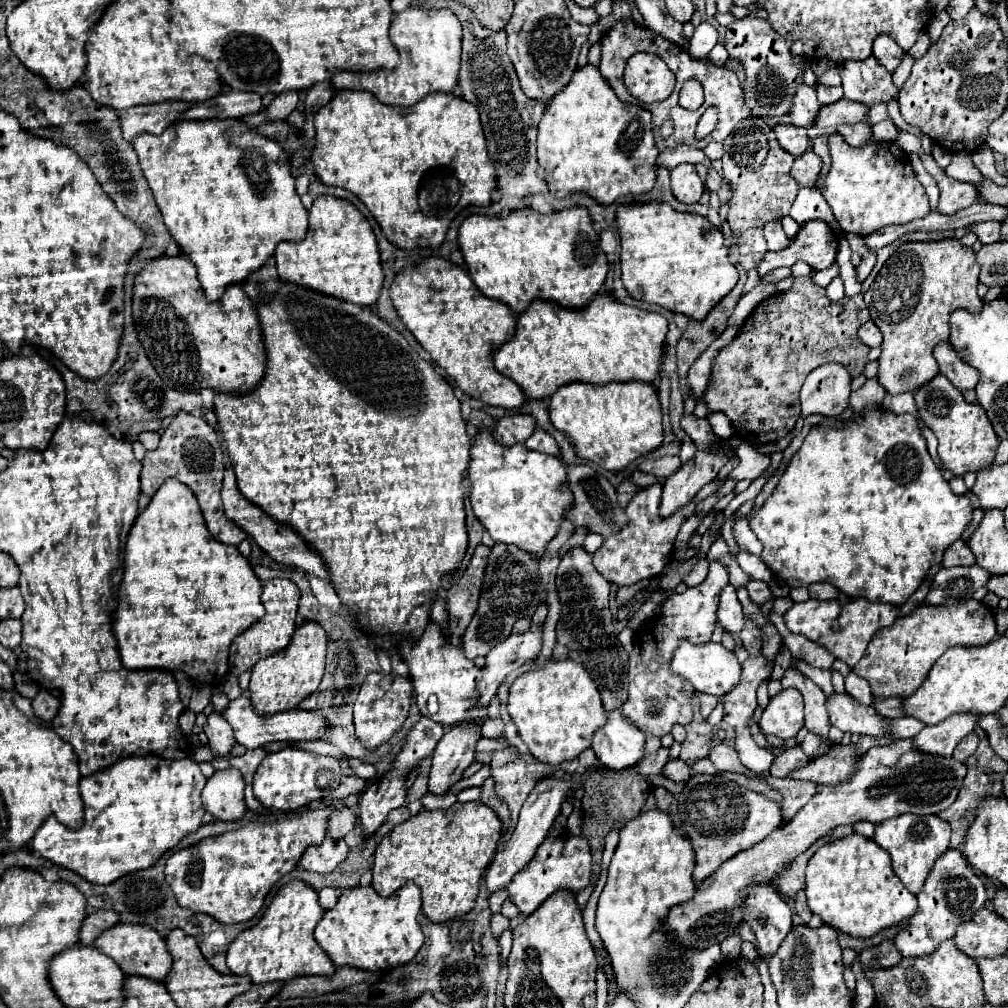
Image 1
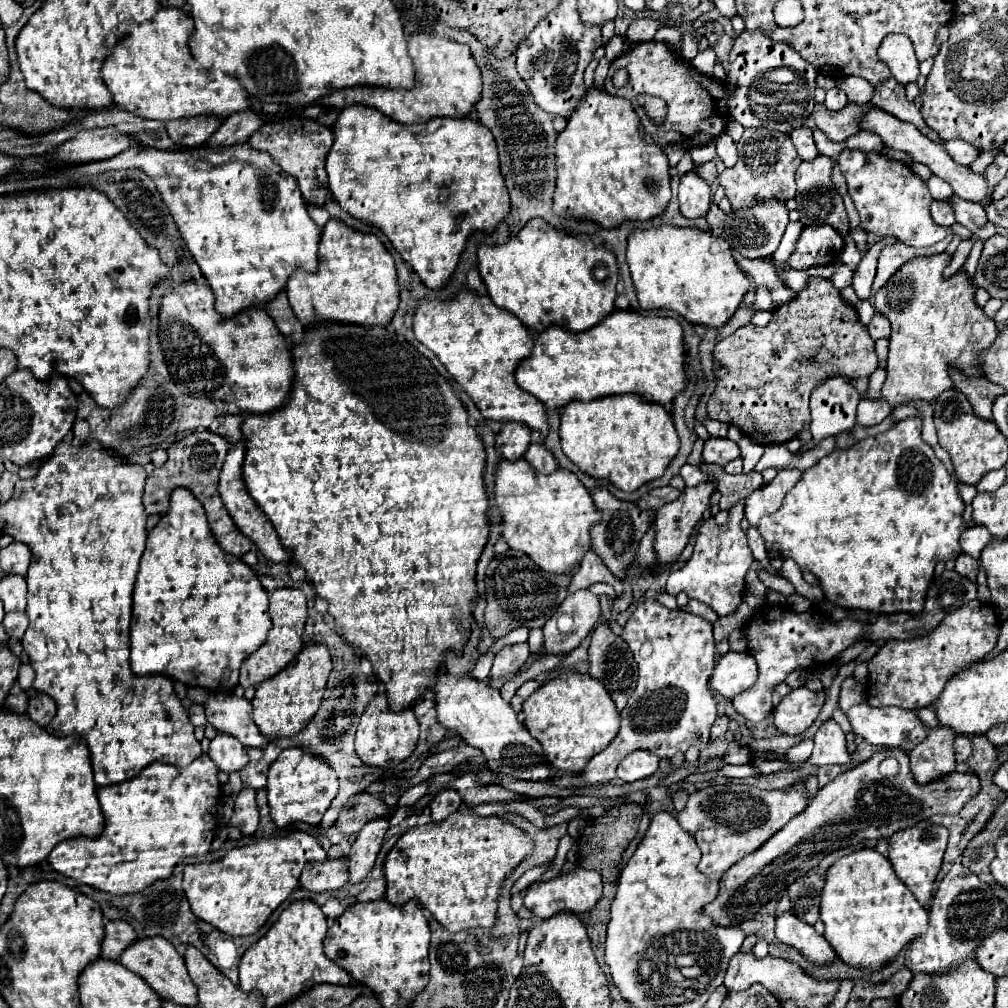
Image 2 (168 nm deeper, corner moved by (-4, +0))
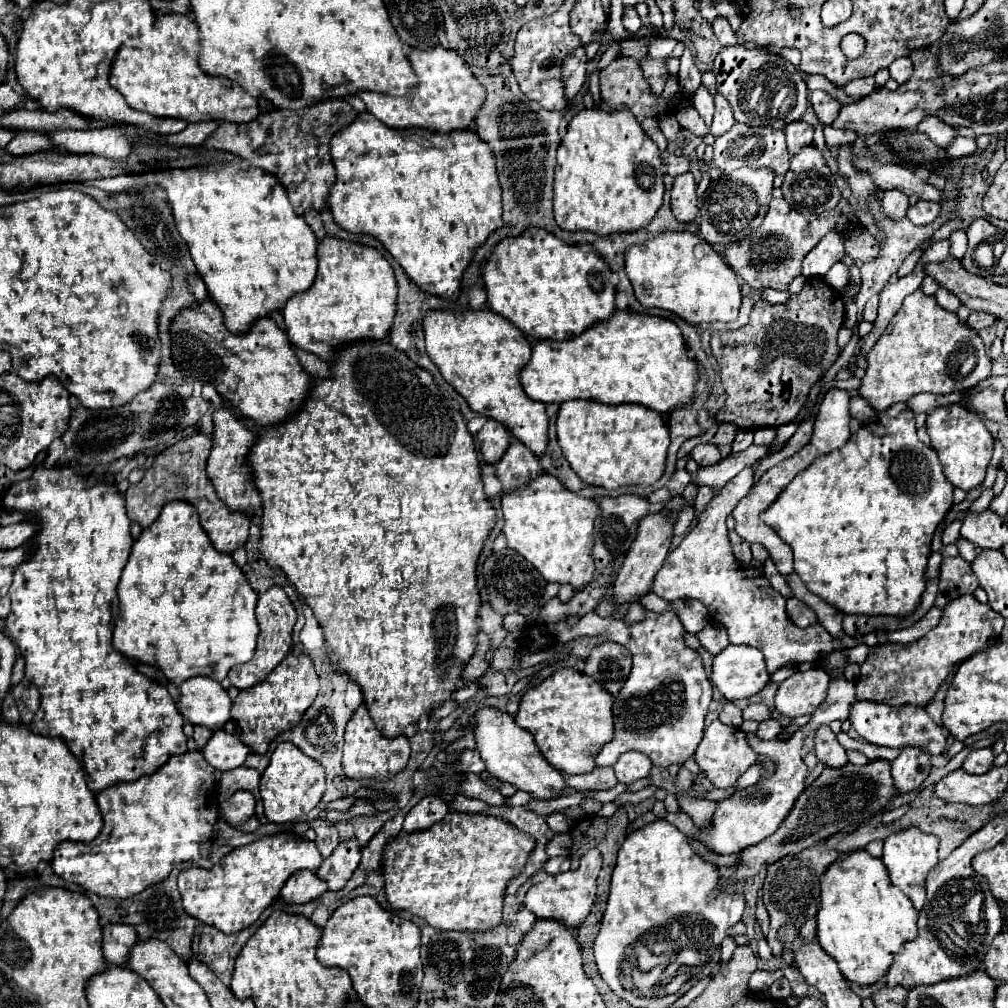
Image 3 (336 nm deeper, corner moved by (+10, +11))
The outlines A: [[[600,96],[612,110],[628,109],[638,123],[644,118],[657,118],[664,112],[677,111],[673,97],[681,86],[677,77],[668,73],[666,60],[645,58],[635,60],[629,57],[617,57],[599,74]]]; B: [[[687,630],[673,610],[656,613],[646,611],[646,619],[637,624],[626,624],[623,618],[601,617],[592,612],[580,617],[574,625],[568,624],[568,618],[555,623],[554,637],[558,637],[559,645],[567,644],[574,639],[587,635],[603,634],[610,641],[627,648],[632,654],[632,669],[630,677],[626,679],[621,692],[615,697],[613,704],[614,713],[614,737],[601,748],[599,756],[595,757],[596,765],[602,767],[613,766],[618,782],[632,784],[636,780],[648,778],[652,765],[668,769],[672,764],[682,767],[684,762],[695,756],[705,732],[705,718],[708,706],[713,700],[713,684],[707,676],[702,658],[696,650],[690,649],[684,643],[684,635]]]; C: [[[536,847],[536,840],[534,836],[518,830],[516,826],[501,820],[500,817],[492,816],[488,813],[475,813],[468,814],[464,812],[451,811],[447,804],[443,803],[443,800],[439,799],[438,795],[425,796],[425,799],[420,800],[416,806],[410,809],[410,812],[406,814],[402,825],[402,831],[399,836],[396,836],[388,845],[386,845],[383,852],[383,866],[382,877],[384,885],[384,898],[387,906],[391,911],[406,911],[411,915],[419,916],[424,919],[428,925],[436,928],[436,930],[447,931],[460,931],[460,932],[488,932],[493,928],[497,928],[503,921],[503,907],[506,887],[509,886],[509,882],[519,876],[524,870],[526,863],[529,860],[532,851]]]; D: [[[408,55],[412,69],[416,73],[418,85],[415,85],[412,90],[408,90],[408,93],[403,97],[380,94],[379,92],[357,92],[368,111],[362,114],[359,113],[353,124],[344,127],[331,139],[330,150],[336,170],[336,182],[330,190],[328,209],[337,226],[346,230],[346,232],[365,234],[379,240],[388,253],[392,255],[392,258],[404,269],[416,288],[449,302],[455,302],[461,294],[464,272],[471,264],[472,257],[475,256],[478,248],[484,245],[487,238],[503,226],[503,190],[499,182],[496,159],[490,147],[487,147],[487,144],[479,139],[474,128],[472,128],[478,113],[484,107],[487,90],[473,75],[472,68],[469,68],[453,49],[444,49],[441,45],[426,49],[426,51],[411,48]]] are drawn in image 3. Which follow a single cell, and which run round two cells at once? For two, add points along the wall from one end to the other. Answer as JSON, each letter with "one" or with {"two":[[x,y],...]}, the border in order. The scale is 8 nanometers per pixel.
{"A":{"two":[[639,61],[638,68],[653,95],[659,95],[664,90],[667,77],[670,74]]},"B":{"two":[[653,764],[644,754],[630,750],[612,765]]},"C":{"two":[[450,811],[440,822],[427,830],[411,834],[402,831]]},"D":{"two":[[367,112],[396,129],[420,128],[448,132],[471,128]]}}

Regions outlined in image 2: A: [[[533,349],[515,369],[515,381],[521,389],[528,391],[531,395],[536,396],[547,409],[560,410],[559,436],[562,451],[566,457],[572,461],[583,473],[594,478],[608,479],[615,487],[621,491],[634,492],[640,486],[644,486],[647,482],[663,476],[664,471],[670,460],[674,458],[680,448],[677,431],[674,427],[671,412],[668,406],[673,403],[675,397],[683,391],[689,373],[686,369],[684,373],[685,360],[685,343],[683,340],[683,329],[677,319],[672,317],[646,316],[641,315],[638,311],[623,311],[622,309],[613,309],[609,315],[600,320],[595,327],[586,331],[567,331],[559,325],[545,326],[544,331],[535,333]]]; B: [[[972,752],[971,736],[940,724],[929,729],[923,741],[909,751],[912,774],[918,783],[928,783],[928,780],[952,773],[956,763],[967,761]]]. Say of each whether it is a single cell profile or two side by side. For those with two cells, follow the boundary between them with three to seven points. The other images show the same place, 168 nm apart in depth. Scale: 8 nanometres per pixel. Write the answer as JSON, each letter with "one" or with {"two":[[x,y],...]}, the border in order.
{"A":{"two":[[667,406],[647,400],[639,394],[625,392],[589,400],[570,400],[559,409]]},"B":{"two":[[958,733],[953,741],[956,762]]}}

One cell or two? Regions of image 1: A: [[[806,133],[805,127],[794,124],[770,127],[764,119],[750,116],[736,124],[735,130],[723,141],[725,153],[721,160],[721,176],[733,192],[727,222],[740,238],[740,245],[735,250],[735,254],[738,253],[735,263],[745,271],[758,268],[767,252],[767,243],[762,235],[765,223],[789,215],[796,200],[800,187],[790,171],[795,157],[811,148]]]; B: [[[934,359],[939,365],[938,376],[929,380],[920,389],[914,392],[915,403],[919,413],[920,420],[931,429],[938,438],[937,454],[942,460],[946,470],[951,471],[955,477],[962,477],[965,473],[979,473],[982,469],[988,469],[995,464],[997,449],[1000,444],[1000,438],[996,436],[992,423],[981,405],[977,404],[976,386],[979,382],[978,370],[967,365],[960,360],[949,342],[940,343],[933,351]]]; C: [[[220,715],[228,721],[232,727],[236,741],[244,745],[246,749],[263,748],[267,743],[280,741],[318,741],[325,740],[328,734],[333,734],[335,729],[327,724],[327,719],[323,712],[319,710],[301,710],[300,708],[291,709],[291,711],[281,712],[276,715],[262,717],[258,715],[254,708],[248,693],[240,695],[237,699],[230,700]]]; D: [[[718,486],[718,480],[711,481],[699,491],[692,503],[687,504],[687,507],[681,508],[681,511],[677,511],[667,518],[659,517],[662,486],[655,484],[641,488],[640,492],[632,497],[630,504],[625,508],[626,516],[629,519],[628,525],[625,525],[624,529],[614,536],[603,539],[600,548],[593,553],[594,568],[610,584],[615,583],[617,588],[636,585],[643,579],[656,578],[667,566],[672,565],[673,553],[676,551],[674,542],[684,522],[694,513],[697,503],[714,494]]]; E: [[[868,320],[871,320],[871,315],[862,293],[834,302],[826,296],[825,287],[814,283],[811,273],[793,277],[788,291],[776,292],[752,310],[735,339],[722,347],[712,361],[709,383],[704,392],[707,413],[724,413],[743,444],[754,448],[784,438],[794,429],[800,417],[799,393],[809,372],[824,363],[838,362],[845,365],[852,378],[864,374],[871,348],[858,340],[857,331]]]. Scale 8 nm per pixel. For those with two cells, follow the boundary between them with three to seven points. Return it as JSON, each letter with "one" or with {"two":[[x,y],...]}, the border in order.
{"A":{"two":[[773,127],[772,132],[775,135],[776,141],[795,156]]},"B":{"two":[[939,374],[943,374],[961,392],[966,401],[976,404]]},"C":"one","D":"one","E":"one"}

